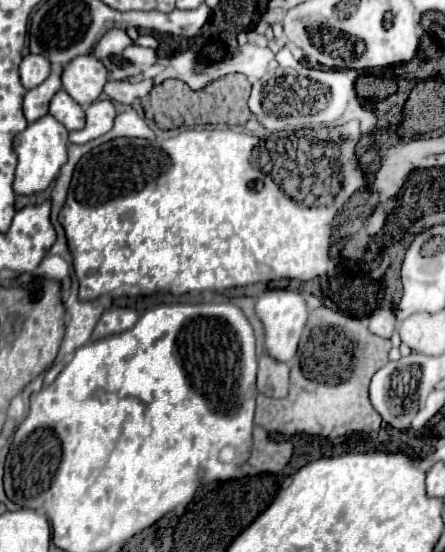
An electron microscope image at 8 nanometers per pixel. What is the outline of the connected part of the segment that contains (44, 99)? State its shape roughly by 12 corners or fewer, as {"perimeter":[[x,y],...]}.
{"perimeter":[[60,68],[24,96],[28,124],[48,114],[50,98],[60,90]]}

